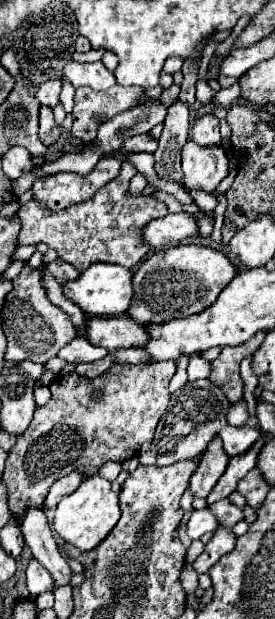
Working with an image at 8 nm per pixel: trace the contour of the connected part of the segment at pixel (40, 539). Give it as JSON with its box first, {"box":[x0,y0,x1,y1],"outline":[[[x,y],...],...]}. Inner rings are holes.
{"box":[20,510,72,588],"outline":[[[28,510],[26,518],[22,518],[20,530],[24,534],[24,542],[30,548],[32,556],[50,572],[54,580],[54,588],[70,584],[72,570],[66,558],[62,558],[62,554],[58,552],[56,540],[46,522],[44,510]]]}

